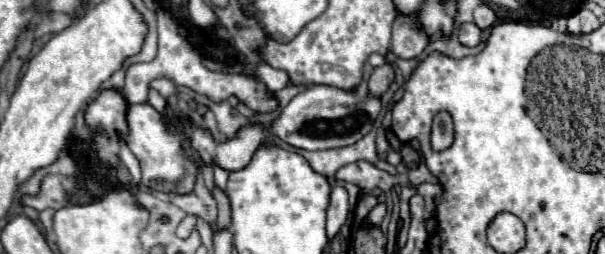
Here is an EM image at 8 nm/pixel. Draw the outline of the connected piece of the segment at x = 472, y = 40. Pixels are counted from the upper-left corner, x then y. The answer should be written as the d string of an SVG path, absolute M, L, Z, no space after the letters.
M462 23L458 27L458 41L466 47L476 47L480 43L480 29L476 23Z

